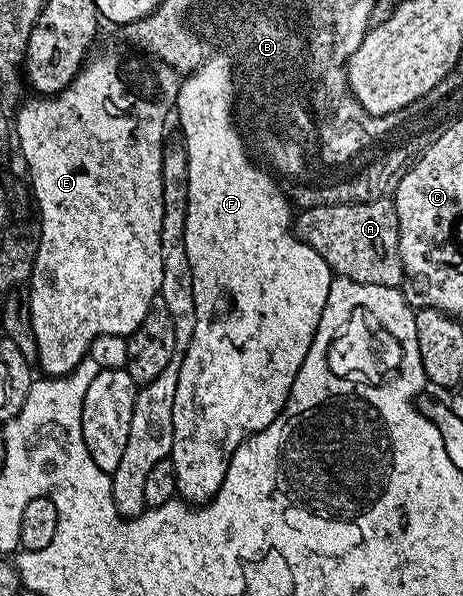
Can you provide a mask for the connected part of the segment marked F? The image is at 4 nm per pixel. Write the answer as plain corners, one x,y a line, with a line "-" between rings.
209,55
204,63
184,79
184,85
176,96
176,112
180,115
180,128
184,131
182,143
188,155
188,201
186,202
186,258
190,258
190,270
194,278
194,334
190,338
190,346
184,351
182,370
178,370
178,390
174,390
174,442
170,457
176,475
176,490
179,499
192,506
203,506
216,495
222,486
222,478
226,478
228,459
238,450
243,440
256,432
266,430
274,418
283,410
288,401
290,390
294,386
294,378
306,362
306,354
314,342
314,334
318,330
318,322
322,318
322,310
326,306
326,298
330,294
330,286
334,279
331,266
324,261
322,254
301,242
294,231
294,208
286,192
280,189
281,181
267,167
259,168
248,157
248,148
244,145
245,137
234,119
234,97
236,84
233,79
233,61
227,55

